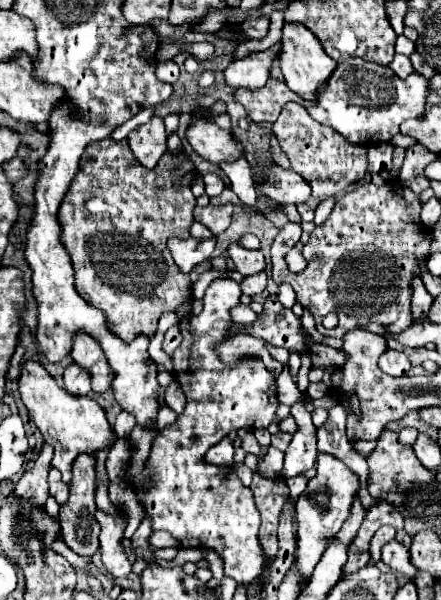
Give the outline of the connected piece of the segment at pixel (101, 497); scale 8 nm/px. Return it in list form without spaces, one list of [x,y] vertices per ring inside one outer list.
[[[98,483],[98,493],[96,493],[96,505],[100,511],[106,511],[110,515],[118,515],[118,507],[114,507],[108,499],[108,483]]]

